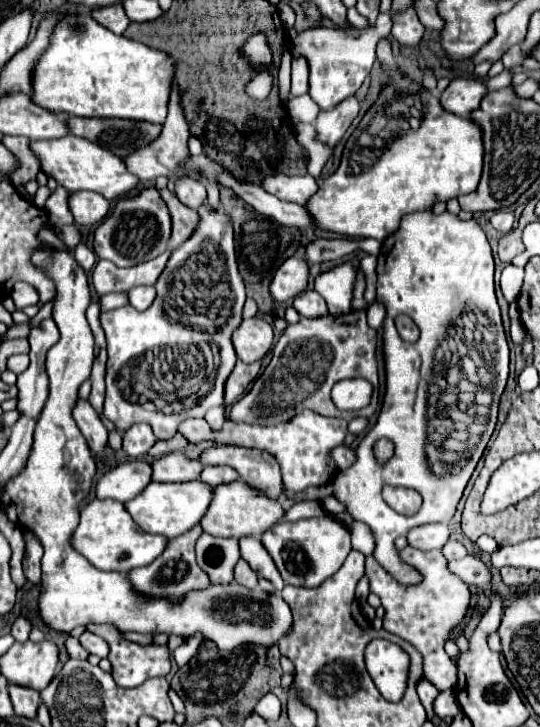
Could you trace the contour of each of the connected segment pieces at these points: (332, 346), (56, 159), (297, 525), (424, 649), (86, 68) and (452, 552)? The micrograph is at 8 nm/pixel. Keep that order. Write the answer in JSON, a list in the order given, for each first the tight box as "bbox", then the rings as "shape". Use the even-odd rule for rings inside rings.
[{"bbox":[229,311,377,427],"shape":[[[351,311],[343,317],[325,315],[323,319],[301,319],[297,325],[287,325],[277,345],[271,351],[271,363],[263,375],[255,379],[251,391],[247,391],[229,413],[235,423],[251,423],[269,427],[275,423],[291,421],[297,413],[309,409],[325,417],[371,417],[375,411],[339,411],[331,403],[331,387],[341,379],[363,377],[377,381],[377,331],[365,321],[365,311]]]},{"bbox":[29,135,139,201],"shape":[[[65,135],[59,139],[49,139],[49,141],[31,141],[29,143],[31,151],[35,153],[35,157],[39,159],[41,171],[55,179],[57,185],[65,187],[67,191],[95,191],[99,195],[103,195],[105,199],[113,201],[123,197],[125,193],[129,193],[131,189],[135,189],[139,185],[139,179],[135,179],[135,175],[131,175],[125,167],[121,157],[113,155],[111,151],[99,147],[97,143],[91,143],[83,137],[75,137],[75,135]]]},{"bbox":[261,513,351,587],"shape":[[[329,513],[311,519],[299,519],[295,523],[277,523],[273,529],[261,535],[261,543],[273,557],[283,581],[295,587],[321,585],[323,579],[333,575],[343,565],[351,551],[349,529]]]},{"bbox":[365,547,469,691],"shape":[[[405,547],[399,551],[403,563],[413,565],[421,575],[423,581],[417,585],[403,585],[391,573],[383,571],[379,561],[369,555],[365,561],[365,575],[369,579],[369,589],[381,599],[385,607],[383,629],[389,633],[399,635],[403,641],[411,643],[423,657],[423,673],[425,677],[435,683],[439,691],[447,691],[455,685],[455,663],[449,661],[443,645],[447,637],[455,631],[455,627],[463,621],[463,615],[469,607],[469,587],[447,569],[447,561],[441,551],[419,551],[415,547]]]},{"bbox":[31,11,173,123],"shape":[[[87,11],[67,13],[51,31],[49,47],[37,57],[31,73],[31,101],[51,113],[75,117],[117,117],[133,121],[163,123],[167,115],[167,95],[173,81],[173,59],[157,49],[123,35],[111,33],[97,23]]]},{"bbox":[441,541,467,561],"shape":[[[447,541],[447,543],[445,543],[445,547],[443,547],[441,551],[443,551],[443,555],[447,557],[447,561],[453,561],[453,559],[463,559],[463,557],[467,555],[465,547],[463,547],[461,543],[457,543],[457,541]]]}]

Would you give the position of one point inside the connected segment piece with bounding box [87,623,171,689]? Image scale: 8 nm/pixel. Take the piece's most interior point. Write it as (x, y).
(132, 663)

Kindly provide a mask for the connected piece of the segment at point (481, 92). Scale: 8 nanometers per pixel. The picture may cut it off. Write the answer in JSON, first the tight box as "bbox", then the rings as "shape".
{"bbox":[439,77,487,117],"shape":[[[455,77],[441,93],[439,103],[445,111],[455,113],[459,117],[467,117],[475,107],[479,107],[479,101],[485,97],[485,93],[487,89],[479,79]]]}

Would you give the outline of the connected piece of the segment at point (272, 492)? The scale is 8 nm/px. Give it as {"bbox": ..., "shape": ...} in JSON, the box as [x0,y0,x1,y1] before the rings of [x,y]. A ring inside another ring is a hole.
{"bbox":[201,447,285,499],"shape":[[[211,447],[201,453],[201,459],[209,465],[229,465],[233,467],[241,481],[251,489],[267,495],[269,499],[279,499],[285,493],[279,463],[273,455],[247,449],[247,447]]]}

